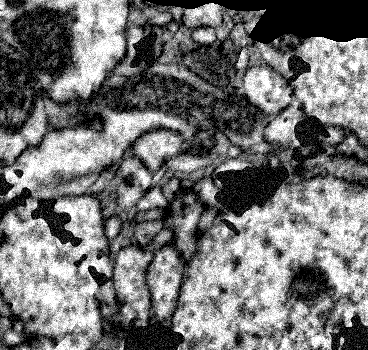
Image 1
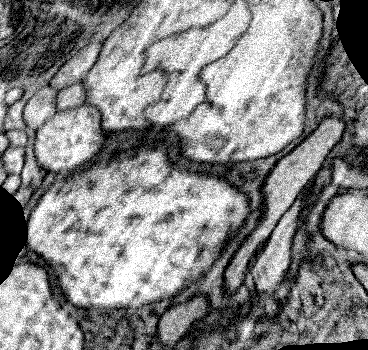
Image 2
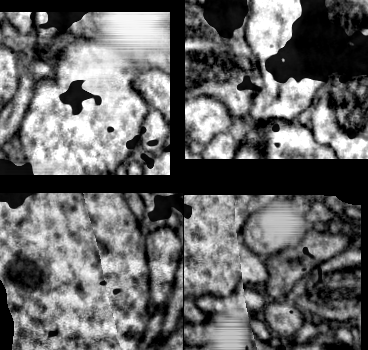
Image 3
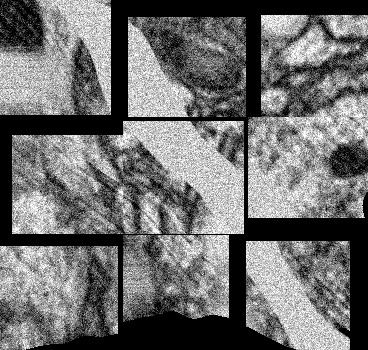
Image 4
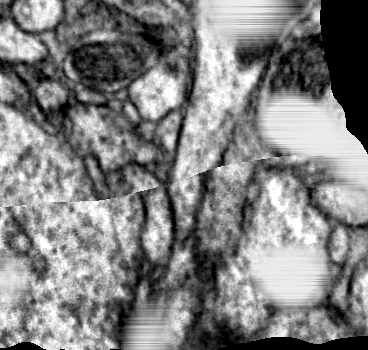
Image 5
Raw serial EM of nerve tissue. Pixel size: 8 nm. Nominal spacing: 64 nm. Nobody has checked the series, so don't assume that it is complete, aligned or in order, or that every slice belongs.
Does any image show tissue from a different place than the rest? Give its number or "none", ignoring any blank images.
2

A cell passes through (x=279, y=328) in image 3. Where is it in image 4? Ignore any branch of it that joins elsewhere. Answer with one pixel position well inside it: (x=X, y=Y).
(x=272, y=102)

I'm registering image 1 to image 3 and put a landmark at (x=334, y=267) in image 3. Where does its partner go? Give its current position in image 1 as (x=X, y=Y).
(x=210, y=90)

